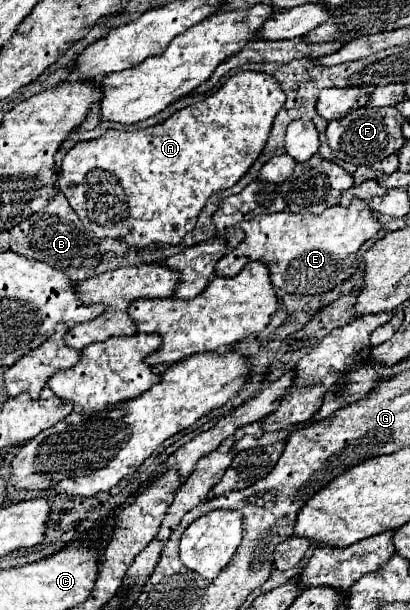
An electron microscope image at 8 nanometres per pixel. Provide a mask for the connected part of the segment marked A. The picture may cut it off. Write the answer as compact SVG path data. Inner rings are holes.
M238 72L230 76L216 94L174 112L162 124L136 132L106 130L100 138L78 142L68 150L68 156L62 158L58 188L68 198L84 228L94 232L96 238L120 238L128 246L148 246L152 242L180 244L184 236L194 230L206 200L214 192L234 186L248 172L264 148L284 100L286 94L270 74Z

